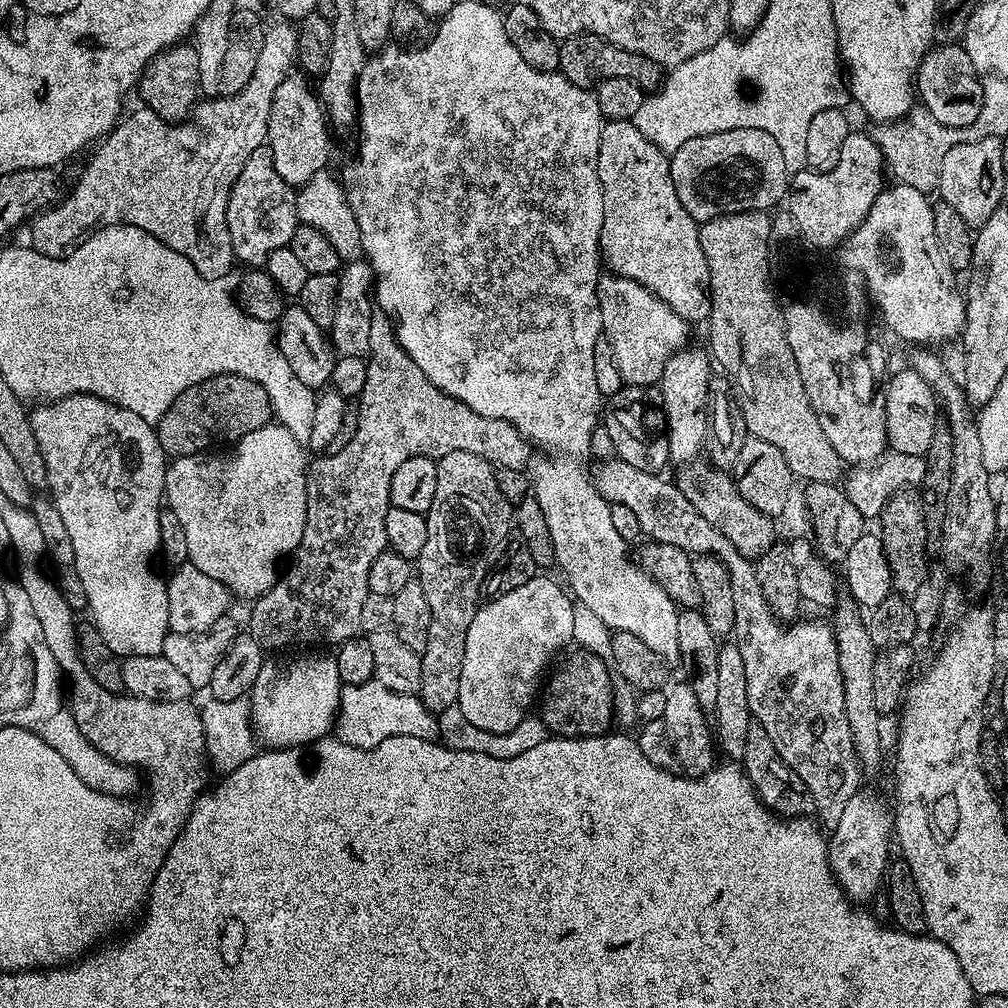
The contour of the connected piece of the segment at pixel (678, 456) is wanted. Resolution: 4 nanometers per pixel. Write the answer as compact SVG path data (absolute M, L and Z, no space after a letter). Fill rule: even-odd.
M685 346L672 355L660 375L658 400L664 403L664 420L668 423L668 459L673 465L687 466L704 452L708 433L708 382L710 356L703 347Z

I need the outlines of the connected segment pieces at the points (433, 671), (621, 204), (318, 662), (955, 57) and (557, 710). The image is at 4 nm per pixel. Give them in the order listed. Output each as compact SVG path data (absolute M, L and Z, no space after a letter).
M454 450L436 460L436 469L438 486L434 486L434 502L430 502L430 510L426 514L426 546L422 546L422 554L414 561L414 572L422 582L426 602L430 602L430 634L426 638L426 650L420 657L418 695L426 710L438 714L457 704L466 634L470 630L470 622L474 622L477 608L481 607L484 582L489 572L501 563L506 551L514 528L514 508L506 498L502 498L502 490L498 490L496 468L478 458L478 454Z
M610 120L601 127L600 130L600 149L598 150L598 182L602 186L602 206L604 207L604 217L602 218L602 230L600 231L600 255L603 263L608 264L613 273L618 276L625 276L627 280L633 280L639 284L644 284L654 295L662 302L666 302L666 306L670 306L670 310L674 310L674 314L678 314L682 319L689 322L707 321L709 314L712 313L712 297L708 295L708 267L706 266L706 254L702 254L702 242L700 241L700 230L698 221L690 218L690 214L686 214L686 206L682 206L682 202L678 202L678 194L674 190L674 182L670 178L670 166L668 165L669 157L662 150L658 150L658 146L654 146L654 142L647 140L642 135L642 130L638 130L638 126L634 126L631 120Z
M335 655L292 656L289 660L265 659L250 693L250 715L255 739L272 750L299 748L323 740L333 731L336 714L340 711L341 682Z
M937 43L916 67L914 81L915 91L918 93L919 103L934 118L934 122L942 122L942 126L951 128L965 128L978 118L978 110L982 110L981 77L976 71L974 62L970 62L970 54L959 43Z
M576 650L573 656L565 658L564 665L552 677L547 677L538 715L552 736L602 736L611 729L608 727L612 720L614 724L614 692L608 689L600 664L591 652Z

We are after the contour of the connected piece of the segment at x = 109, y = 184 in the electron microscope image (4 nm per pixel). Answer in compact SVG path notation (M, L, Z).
M292 22L276 23L280 24L269 23L265 27L258 66L254 66L254 78L250 78L250 82L238 94L227 98L201 99L194 109L194 119L189 118L183 122L166 121L146 106L140 106L137 112L132 112L129 116L127 113L103 137L99 145L101 148L89 158L88 169L81 174L76 189L68 197L65 195L55 206L41 211L31 221L31 247L50 258L60 260L69 256L98 228L108 228L111 224L138 226L146 230L146 234L170 246L170 250L186 257L204 280L224 280L234 265L230 230L226 222L230 190L238 174L242 174L246 158L250 158L258 146L266 143L267 120L270 118L274 92L297 63L297 25Z

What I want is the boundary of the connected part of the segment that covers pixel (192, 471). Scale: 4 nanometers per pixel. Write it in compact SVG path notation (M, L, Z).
M269 422L258 430L250 430L250 434L235 441L233 448L236 449L229 456L201 454L175 457L168 464L164 494L167 507L176 515L186 533L190 563L198 566L202 574L210 574L210 578L222 582L233 597L255 598L263 596L275 586L282 561L295 553L302 538L308 509L308 473L304 460L306 448L279 422Z

